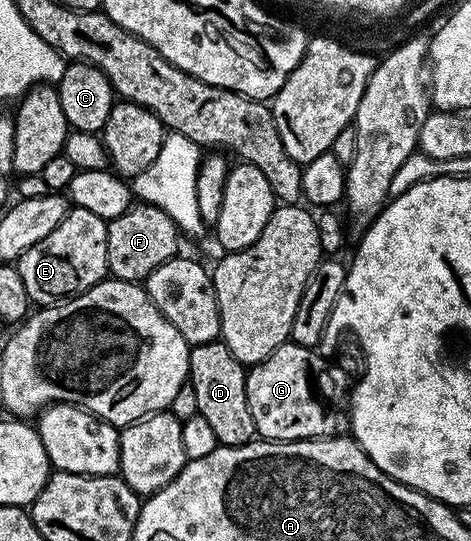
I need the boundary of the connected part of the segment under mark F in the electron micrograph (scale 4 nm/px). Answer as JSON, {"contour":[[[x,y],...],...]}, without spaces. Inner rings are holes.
{"contour":[[[136,202],[125,212],[108,221],[108,270],[117,280],[142,282],[162,262],[177,255],[181,233],[162,209]]]}

